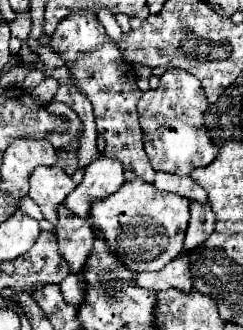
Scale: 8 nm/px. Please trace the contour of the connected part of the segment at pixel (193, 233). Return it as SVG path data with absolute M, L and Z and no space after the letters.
M196 201L190 203L190 225L186 231L186 239L184 239L184 251L190 253L194 249L198 249L198 245L202 245L210 233L214 231L214 213L210 209L210 205L198 205Z

